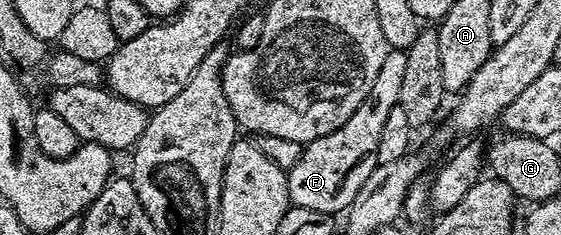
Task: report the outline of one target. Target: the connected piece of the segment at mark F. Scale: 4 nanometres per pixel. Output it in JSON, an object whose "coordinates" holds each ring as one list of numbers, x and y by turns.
{"coordinates":[[389,50,386,61,382,61,382,69,378,69,378,78,366,93,366,101,354,109,350,121,334,133,326,133,326,137,318,137,310,141,301,150,298,161,288,172,288,201,293,207,314,209,318,213,335,216,336,211,347,212,358,197,362,185,374,173,378,166,376,150,378,149,378,136,382,134,386,116,390,109,398,106,402,93,402,76,406,73,407,51]]}

